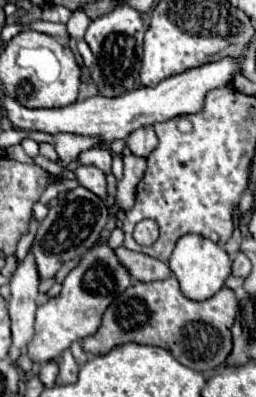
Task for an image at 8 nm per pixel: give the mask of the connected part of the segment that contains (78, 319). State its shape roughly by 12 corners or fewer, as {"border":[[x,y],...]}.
{"border":[[95,244],[37,308],[33,362],[95,334],[131,286],[115,250]]}

